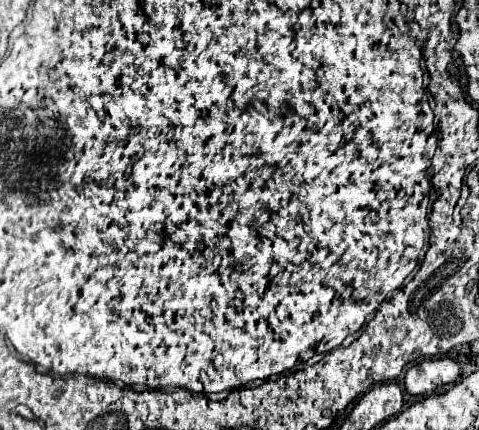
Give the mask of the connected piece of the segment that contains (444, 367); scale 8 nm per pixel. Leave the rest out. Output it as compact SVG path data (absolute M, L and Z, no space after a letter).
M425 359L407 371L405 389L411 395L429 395L453 383L459 373L459 365L453 359Z

